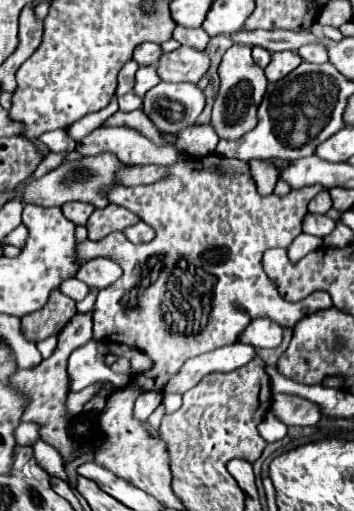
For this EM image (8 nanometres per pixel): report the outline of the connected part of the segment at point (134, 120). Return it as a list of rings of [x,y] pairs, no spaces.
[[[136,109],[136,111],[132,111],[132,113],[122,113],[122,111],[118,111],[118,113],[114,113],[104,125],[124,125],[124,127],[132,127],[132,129],[136,129],[136,131],[140,131],[142,135],[146,135],[146,137],[150,137],[152,141],[156,141],[156,143],[160,143],[160,145],[164,145],[166,141],[162,141],[162,137],[160,137],[160,133],[158,133],[158,129],[152,125],[152,121],[144,115],[144,111],[140,111],[140,109]]]

